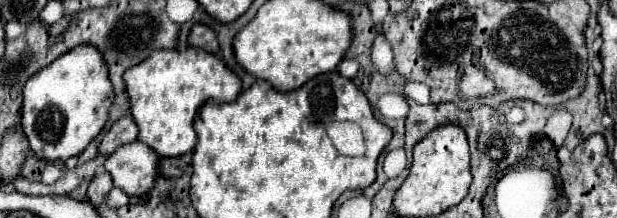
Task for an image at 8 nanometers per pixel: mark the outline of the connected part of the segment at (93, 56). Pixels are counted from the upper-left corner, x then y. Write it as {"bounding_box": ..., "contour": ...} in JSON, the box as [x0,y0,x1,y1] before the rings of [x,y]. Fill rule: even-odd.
{"bounding_box":[22,43,114,161],"contour":[[[90,43],[82,47],[74,47],[74,51],[60,55],[58,59],[54,59],[54,63],[50,63],[50,67],[44,67],[42,71],[38,71],[34,79],[26,81],[22,95],[24,95],[22,127],[28,137],[30,149],[40,159],[62,159],[62,161],[66,161],[72,155],[80,155],[86,149],[86,145],[106,125],[110,107],[114,103],[114,87],[110,83],[106,63],[102,63],[102,55],[98,55],[98,47],[90,47]]]}

